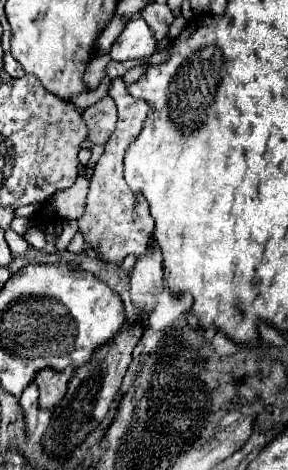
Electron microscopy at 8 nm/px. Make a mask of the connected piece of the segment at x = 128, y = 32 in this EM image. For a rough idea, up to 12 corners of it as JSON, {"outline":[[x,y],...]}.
{"outline":[[134,17],[116,37],[114,61],[150,57],[156,41],[142,17]]}

